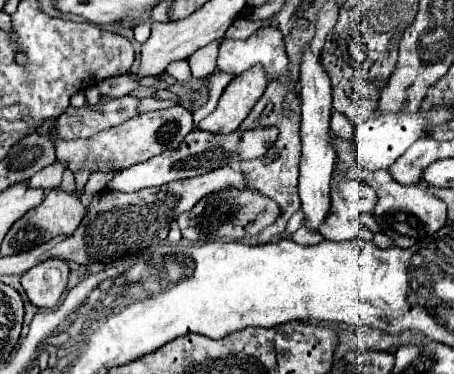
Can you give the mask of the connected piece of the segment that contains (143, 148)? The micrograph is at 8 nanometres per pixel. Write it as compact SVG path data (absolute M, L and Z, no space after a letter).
M177 104L167 110L137 114L137 118L131 118L119 126L113 126L111 130L103 130L93 138L87 138L81 142L55 138L55 152L57 152L57 160L65 160L67 170L71 172L77 172L77 170L91 170L91 172L113 170L115 172L115 170L145 162L147 158L159 156L165 150L173 150L191 130L193 130L191 112L181 104Z

